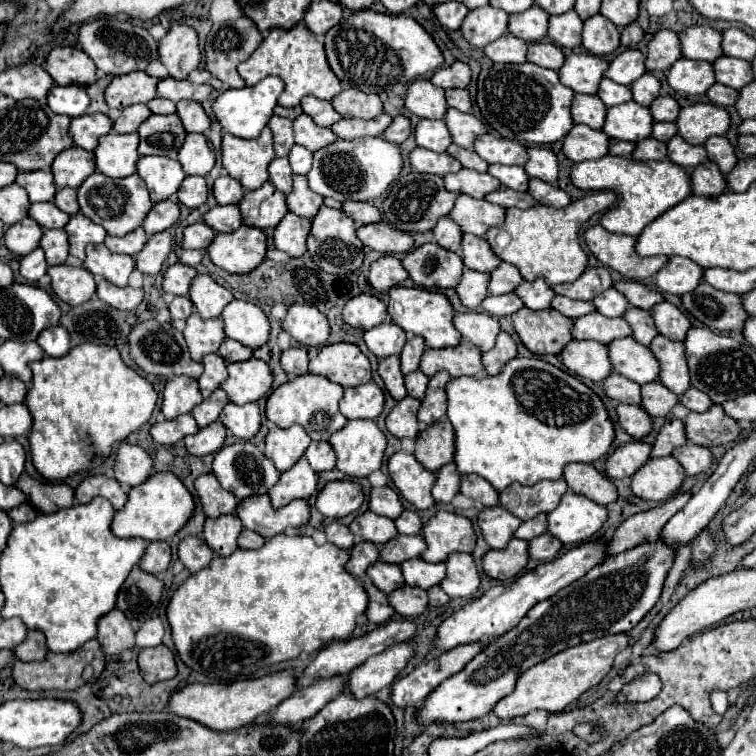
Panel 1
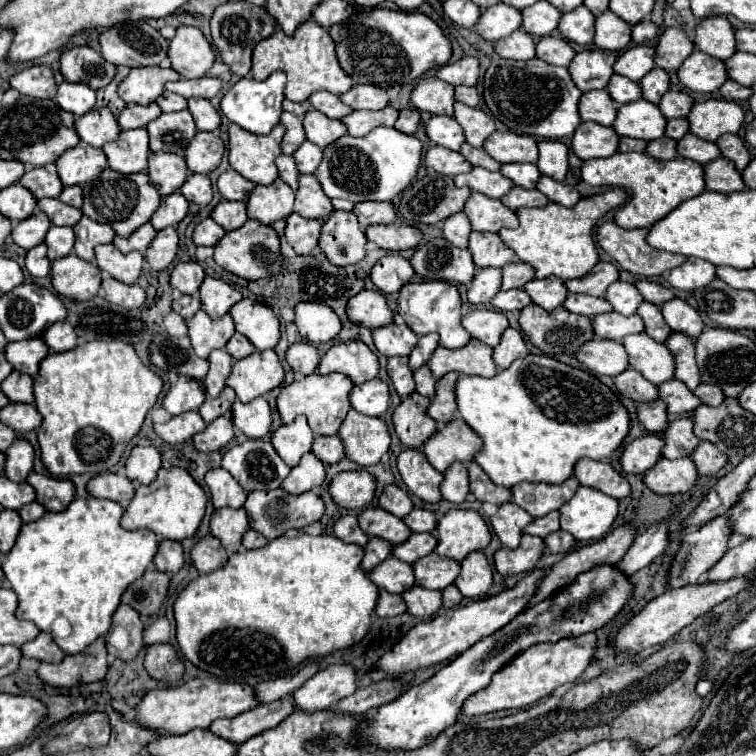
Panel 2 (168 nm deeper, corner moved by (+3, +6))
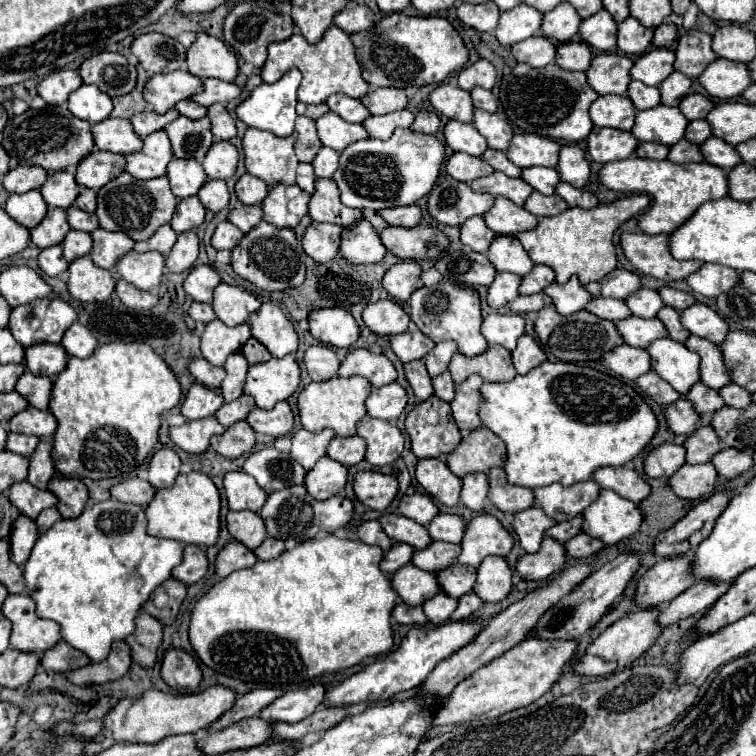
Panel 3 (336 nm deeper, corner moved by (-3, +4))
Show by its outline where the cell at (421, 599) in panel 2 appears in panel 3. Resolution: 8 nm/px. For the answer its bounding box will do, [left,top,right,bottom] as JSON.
[422,592,458,626]

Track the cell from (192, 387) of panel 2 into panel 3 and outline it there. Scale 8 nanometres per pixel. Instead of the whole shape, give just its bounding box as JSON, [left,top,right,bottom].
[182,384,224,420]

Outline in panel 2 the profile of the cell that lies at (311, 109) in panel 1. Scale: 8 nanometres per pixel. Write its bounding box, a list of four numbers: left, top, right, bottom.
[308,92,352,120]

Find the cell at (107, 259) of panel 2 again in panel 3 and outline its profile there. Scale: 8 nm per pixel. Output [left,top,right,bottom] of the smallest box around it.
[114,252,166,292]

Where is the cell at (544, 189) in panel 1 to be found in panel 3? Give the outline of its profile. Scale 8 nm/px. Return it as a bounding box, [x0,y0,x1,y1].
[556,182,598,208]

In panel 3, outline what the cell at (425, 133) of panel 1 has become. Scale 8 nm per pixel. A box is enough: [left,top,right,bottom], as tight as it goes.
[444,120,488,156]

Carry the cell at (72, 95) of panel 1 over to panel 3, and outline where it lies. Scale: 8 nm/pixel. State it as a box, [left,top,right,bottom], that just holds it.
[68,86,112,124]

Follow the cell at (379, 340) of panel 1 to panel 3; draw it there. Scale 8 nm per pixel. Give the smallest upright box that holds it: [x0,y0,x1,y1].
[390,330,436,364]

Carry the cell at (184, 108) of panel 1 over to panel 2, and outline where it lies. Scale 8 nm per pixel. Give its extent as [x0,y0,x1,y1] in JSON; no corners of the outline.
[188,98,220,130]

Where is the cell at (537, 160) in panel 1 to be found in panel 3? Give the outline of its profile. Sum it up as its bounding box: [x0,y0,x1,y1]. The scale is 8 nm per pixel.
[556,146,590,188]

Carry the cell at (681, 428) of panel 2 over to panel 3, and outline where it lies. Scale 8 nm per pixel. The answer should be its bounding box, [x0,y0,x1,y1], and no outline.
[684,426,720,464]

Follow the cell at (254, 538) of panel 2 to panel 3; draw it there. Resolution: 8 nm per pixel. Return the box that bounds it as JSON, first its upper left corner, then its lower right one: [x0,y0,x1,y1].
[254,536,284,560]

